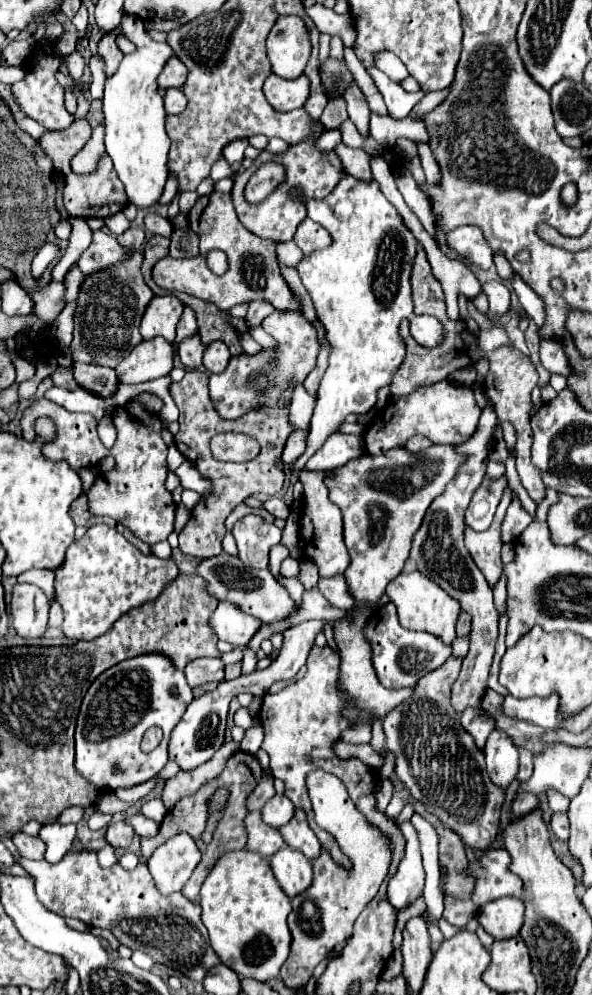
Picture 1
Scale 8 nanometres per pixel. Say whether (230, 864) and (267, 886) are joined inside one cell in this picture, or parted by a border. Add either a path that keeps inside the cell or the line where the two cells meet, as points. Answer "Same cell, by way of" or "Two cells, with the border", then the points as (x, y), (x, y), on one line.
Same cell, by way of (250, 873)

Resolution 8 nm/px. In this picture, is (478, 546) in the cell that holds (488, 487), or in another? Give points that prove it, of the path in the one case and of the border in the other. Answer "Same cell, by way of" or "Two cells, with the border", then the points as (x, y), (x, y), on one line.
Two cells, with the border (465, 526), (477, 532), (488, 530), (505, 489), (508, 488)

